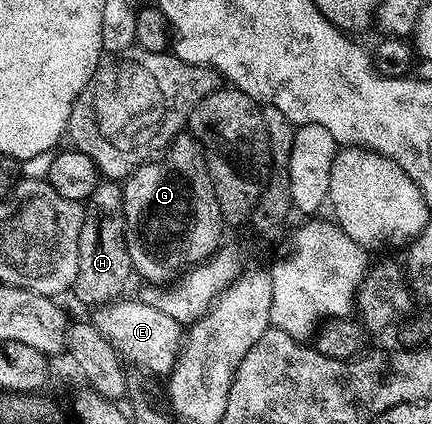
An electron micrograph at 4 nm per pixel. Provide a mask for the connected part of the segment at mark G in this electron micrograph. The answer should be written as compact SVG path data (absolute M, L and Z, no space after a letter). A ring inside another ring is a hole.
M183 132L178 135L170 144L169 150L165 155L155 161L145 162L145 164L134 171L129 178L125 179L122 186L122 203L124 204L124 220L126 221L126 247L128 248L128 256L130 257L130 265L133 273L138 274L143 279L141 280L146 284L170 284L175 280L182 277L186 271L192 269L193 266L198 266L201 262L205 262L206 259L211 258L218 250L218 247L223 245L224 238L222 238L222 226L224 227L224 219L220 212L220 204L216 200L216 192L214 191L214 185L210 179L210 173L208 172L208 164L206 163L206 157L202 155L202 146L196 141L189 133Z

